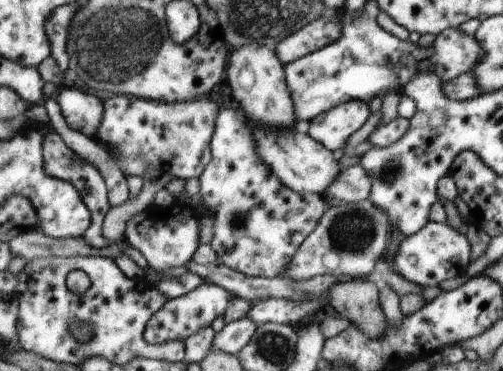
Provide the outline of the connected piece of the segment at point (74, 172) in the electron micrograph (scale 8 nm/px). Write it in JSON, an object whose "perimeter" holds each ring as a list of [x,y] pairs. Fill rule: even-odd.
{"perimeter":[[[51,127],[51,132],[47,133],[46,140],[43,142],[43,157],[46,161],[47,173],[50,174],[51,177],[72,182],[91,210],[91,227],[83,236],[85,243],[98,250],[104,250],[110,243],[103,235],[103,224],[105,223],[107,214],[112,209],[104,177],[95,166],[89,162],[86,163],[82,157],[78,156],[72,149],[70,149],[64,142],[64,139],[58,135],[58,131],[54,127]]]}

